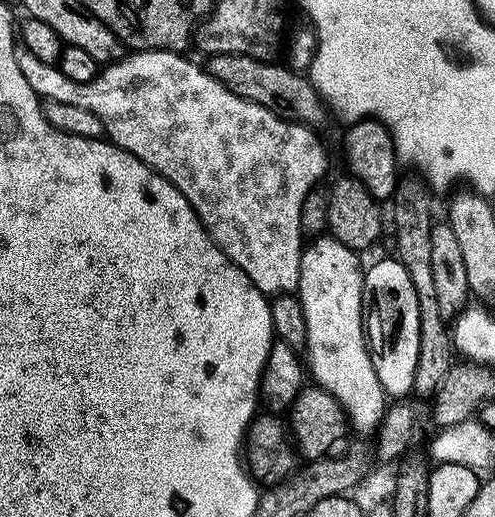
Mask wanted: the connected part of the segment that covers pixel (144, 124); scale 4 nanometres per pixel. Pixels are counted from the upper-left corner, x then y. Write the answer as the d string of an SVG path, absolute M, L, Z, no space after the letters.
M21 48L17 51L19 66L23 70L23 74L27 78L27 85L32 86L32 88L37 93L37 97L44 100L45 102L50 102L51 100L59 100L59 104L71 104L75 108L87 108L91 112L95 112L95 116L99 116L99 120L105 125L105 132L108 138L108 141L112 142L113 145L118 146L119 149L125 150L131 156L135 156L142 162L143 164L147 164L156 174L161 174L164 176L166 180L169 181L172 186L174 186L178 192L184 196L184 198L189 201L191 204L191 208L193 211L197 213L197 219L200 220L202 224L205 225L205 231L209 234L210 238L216 242L218 248L223 251L223 253L228 256L234 264L237 265L239 269L247 275L253 282L253 286L255 289L261 291L262 294L266 296L280 296L280 295L296 295L298 291L301 289L301 255L303 253L303 241L301 242L301 221L305 218L305 205L309 202L309 197L313 194L313 189L316 188L317 185L321 182L321 177L324 176L325 173L329 170L329 154L325 151L325 146L323 143L317 139L318 131L316 129L310 128L300 122L294 122L290 119L281 117L280 114L273 113L272 110L268 110L267 108L263 108L262 106L257 106L253 102L248 102L247 100L243 100L242 98L237 98L233 93L229 90L222 89L220 85L212 84L211 79L206 73L204 69L201 70L196 66L193 62L188 62L188 57L182 56L180 54L172 54L171 52L167 52L166 50L143 50L140 52L130 53L128 56L121 59L119 62L113 63L112 66L106 66L102 69L101 73L98 74L97 79L93 82L87 83L86 86L83 84L75 84L71 80L67 80L67 76L63 76L63 72L57 66L52 66L51 64L43 64L43 60L35 60L35 56L31 53L27 48Z

